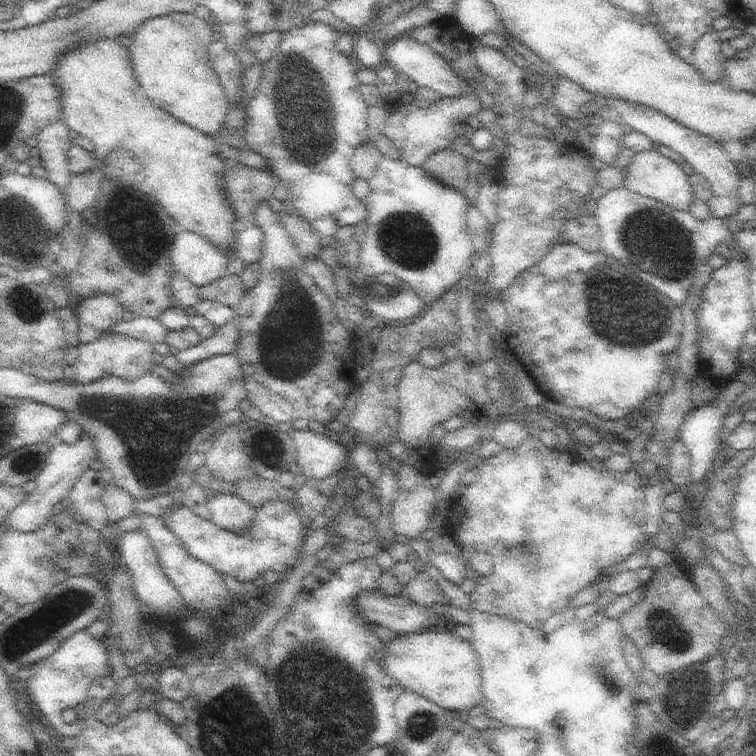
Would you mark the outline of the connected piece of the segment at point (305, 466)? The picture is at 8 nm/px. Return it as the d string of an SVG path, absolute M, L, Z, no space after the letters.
M294 429L289 436L294 440L297 464L302 467L306 479L324 480L351 465L349 445L345 441L334 442L309 429Z

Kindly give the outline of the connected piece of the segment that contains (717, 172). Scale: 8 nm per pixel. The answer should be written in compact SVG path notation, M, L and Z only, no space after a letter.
M607 98L605 103L610 104L614 109L615 116L622 123L644 134L655 145L664 145L666 148L674 150L694 168L694 171L702 174L711 185L712 198L710 198L707 204L712 215L717 218L724 218L732 232L739 229L737 226L740 222L735 222L732 216L736 216L738 210L743 206L738 192L744 176L738 171L737 163L732 160L723 144L714 142L712 138L708 138L704 134L698 134L696 130L682 126L680 122L674 122L672 118L660 114L658 110L650 110L648 106L638 106L638 104L632 104L632 102L622 102L620 98Z

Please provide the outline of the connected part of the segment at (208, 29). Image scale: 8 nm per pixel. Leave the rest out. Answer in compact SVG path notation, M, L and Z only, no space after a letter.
M173 13L157 18L146 20L138 30L130 36L132 44L128 47L134 76L142 86L144 92L150 100L165 112L176 116L178 120L186 122L188 126L202 130L204 134L218 136L220 138L226 114L230 107L230 102L226 98L226 92L216 74L209 56L209 48L214 41L216 26L212 21L206 21L195 13Z

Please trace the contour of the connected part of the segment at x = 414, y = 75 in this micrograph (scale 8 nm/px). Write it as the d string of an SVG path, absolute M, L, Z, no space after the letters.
M405 34L404 36L394 39L383 48L383 51L386 64L393 67L396 72L408 76L410 80L416 82L416 84L421 87L436 90L442 97L456 98L456 96L470 94L470 92L475 91L472 84L468 84L462 76L458 76L458 72L454 72L454 66L450 66L450 62L446 62L446 60L444 60L440 54L434 52L430 46L420 44L420 42L418 42L416 38L412 38L411 35Z

